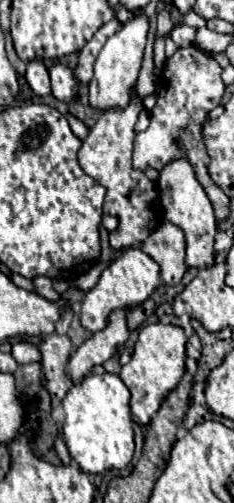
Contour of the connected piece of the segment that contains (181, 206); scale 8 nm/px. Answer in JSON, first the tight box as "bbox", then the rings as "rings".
{"bbox":[158,160,218,268],"rings":[[[174,160],[172,164],[166,164],[164,172],[160,172],[158,188],[160,188],[160,204],[162,204],[164,218],[170,220],[174,226],[178,226],[186,236],[186,264],[190,268],[212,266],[214,264],[214,236],[216,236],[218,226],[214,218],[214,208],[204,188],[200,188],[200,182],[196,180],[192,166],[186,160]]]}

